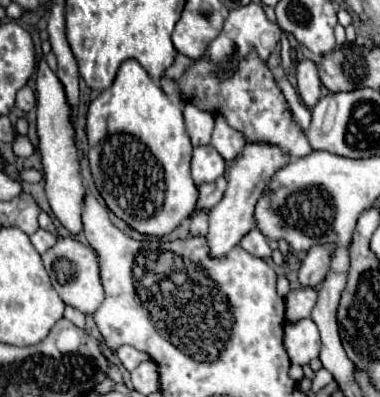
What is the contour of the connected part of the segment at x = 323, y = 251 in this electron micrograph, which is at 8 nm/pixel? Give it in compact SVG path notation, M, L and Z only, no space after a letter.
M327 243L327 245L313 245L307 251L307 257L301 261L301 269L299 269L299 281L303 287L317 287L329 267L331 267L331 255L335 251L335 245Z

